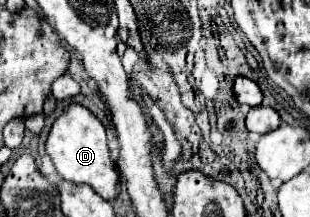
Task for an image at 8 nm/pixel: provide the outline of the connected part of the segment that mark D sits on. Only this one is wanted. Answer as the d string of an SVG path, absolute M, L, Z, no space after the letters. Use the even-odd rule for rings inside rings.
M73 103L51 127L47 137L47 153L55 163L57 173L71 183L91 185L103 199L111 201L119 197L119 171L107 149L107 135L103 123L83 105Z

